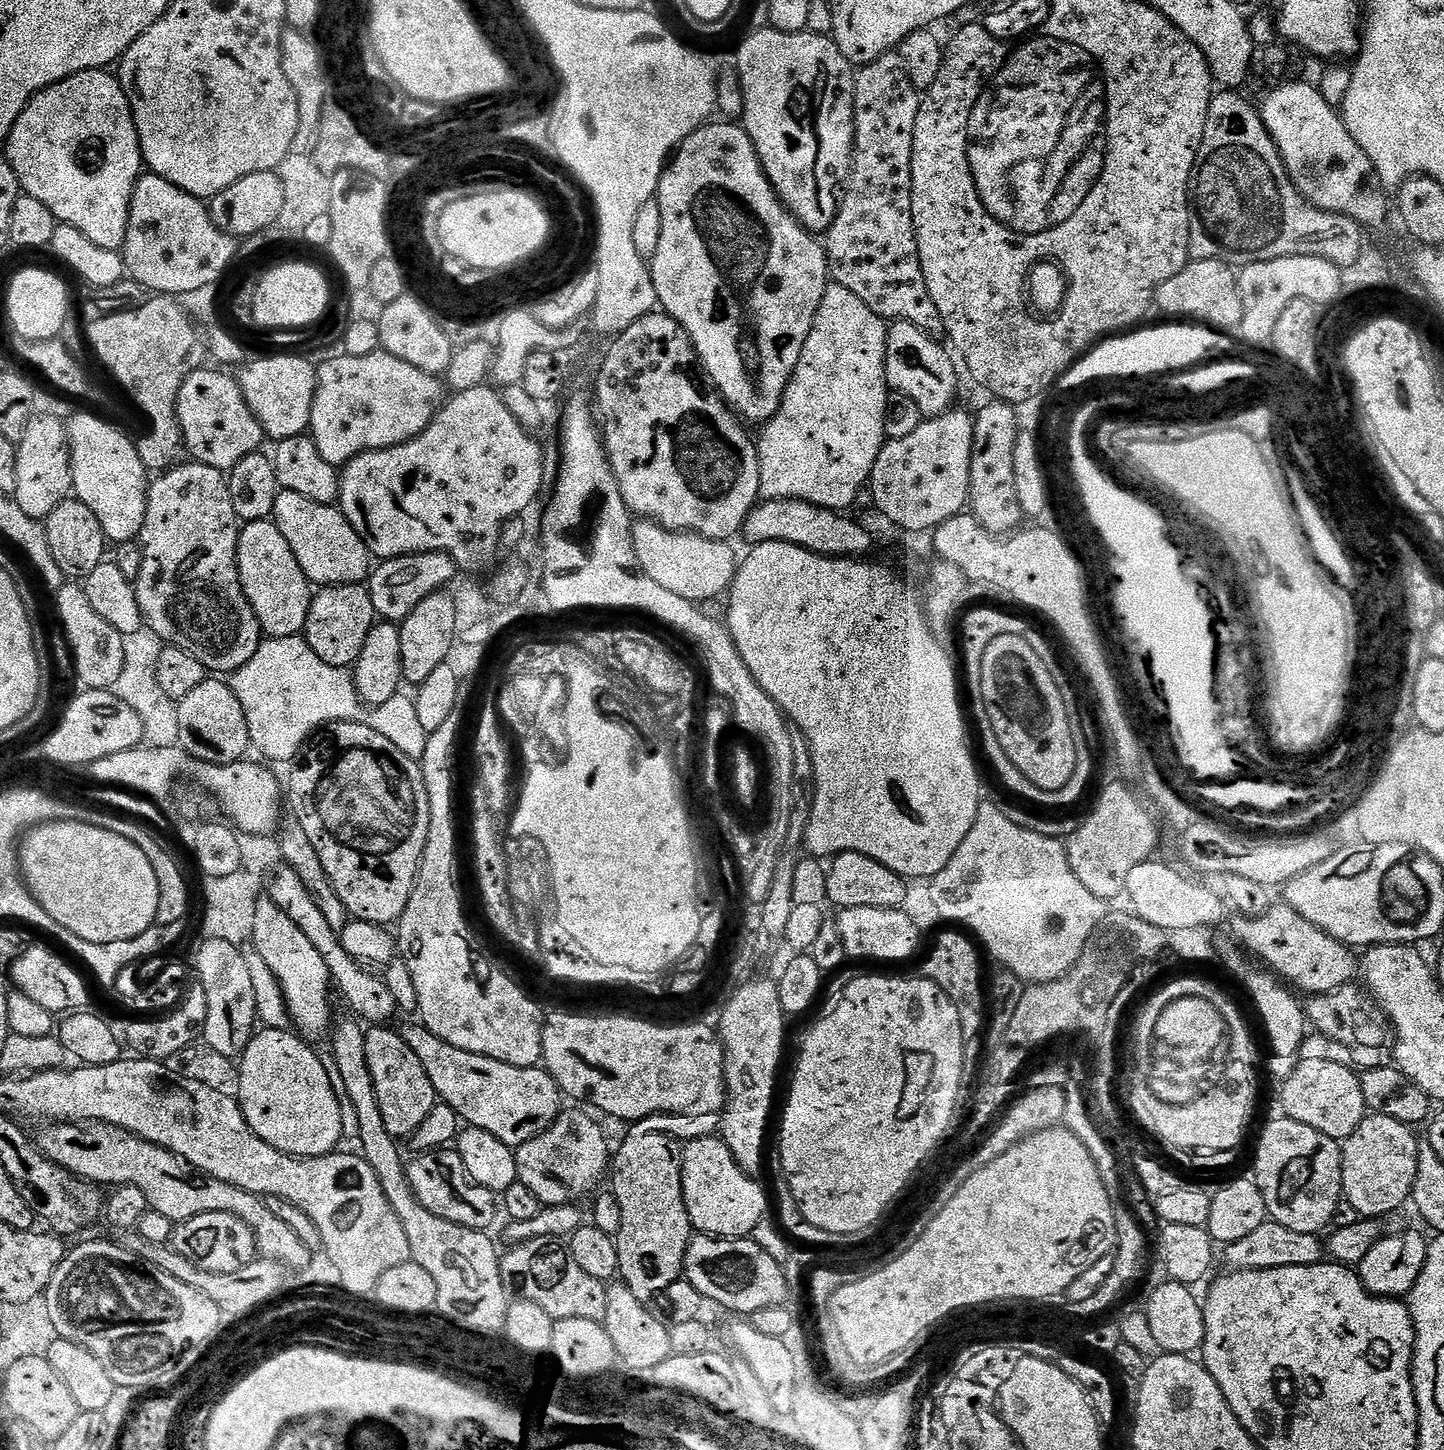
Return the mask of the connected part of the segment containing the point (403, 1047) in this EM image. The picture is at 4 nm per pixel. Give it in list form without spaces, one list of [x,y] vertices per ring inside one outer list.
[[[372,1026],[365,1031],[364,1058],[386,1130],[397,1138],[411,1138],[418,1126],[426,1122],[426,1114],[430,1114],[438,1099],[422,1064],[415,1058],[411,1048],[403,1042],[399,1031],[391,1032],[390,1028]]]

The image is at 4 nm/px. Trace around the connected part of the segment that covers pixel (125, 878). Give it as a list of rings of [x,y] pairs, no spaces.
[[[45,820],[29,827],[18,840],[18,867],[30,894],[70,934],[86,942],[122,942],[147,933],[158,920],[159,890],[154,868],[142,850],[122,834],[81,820]]]

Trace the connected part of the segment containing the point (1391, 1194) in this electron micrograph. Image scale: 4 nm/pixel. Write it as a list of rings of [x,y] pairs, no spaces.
[[[1387,1114],[1365,1115],[1364,1121],[1342,1144],[1342,1178],[1344,1200],[1354,1206],[1364,1218],[1385,1218],[1395,1208],[1409,1203],[1414,1178],[1418,1174],[1418,1154],[1421,1141],[1416,1141],[1411,1123]]]

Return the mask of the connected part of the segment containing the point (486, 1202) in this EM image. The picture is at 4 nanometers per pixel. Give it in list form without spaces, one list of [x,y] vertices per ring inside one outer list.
[[[455,1150],[426,1152],[415,1158],[417,1160],[409,1159],[406,1164],[408,1186],[422,1207],[430,1210],[430,1214],[463,1228],[491,1229],[491,1224],[496,1220],[496,1212],[498,1216],[497,1193],[473,1182],[470,1174],[466,1174],[466,1166],[462,1166],[462,1158]]]

